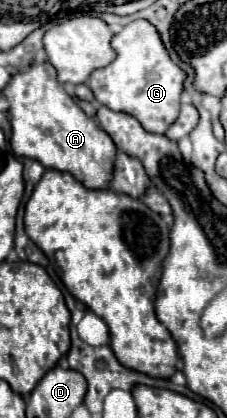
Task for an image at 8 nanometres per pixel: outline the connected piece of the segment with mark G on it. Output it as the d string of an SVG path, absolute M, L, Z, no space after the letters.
M133 20L111 40L117 58L89 76L89 86L103 106L135 116L147 132L165 134L179 118L181 92L187 74L169 58L159 32L147 20Z

